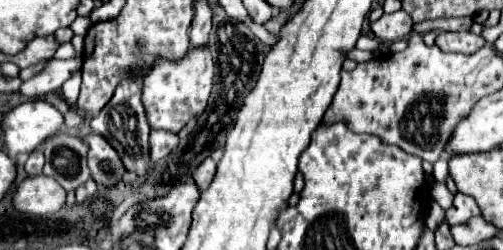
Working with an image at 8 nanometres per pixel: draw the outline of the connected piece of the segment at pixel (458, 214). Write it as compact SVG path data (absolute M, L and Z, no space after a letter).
M457 194L453 200L453 206L447 210L447 222L453 224L463 224L465 220L471 220L479 216L479 206L471 196Z

